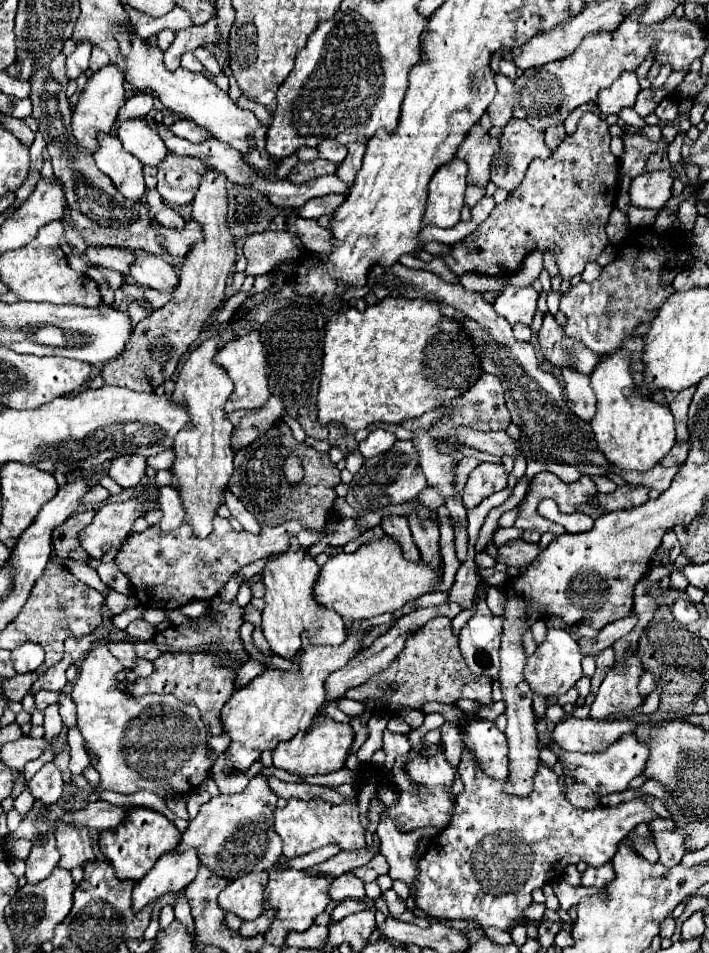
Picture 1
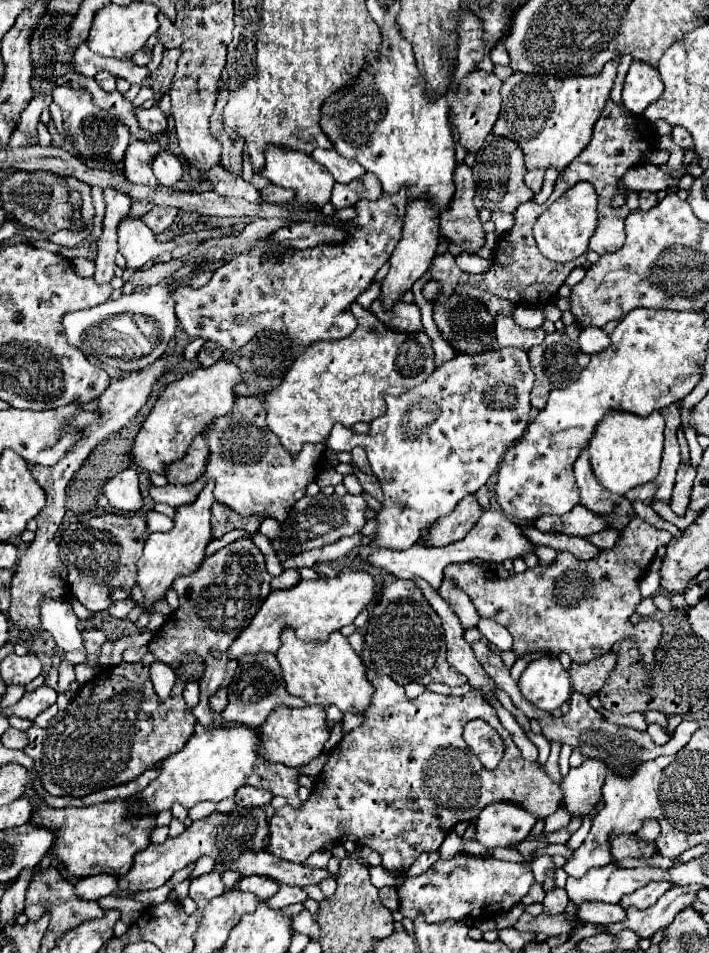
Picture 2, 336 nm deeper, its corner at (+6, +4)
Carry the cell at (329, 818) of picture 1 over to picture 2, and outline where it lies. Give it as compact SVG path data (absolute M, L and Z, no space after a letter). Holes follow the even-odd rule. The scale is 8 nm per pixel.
M376 671L366 673L368 681L374 687L372 705L364 715L364 723L342 737L342 741L334 747L326 761L326 769L316 777L314 789L310 799L298 807L290 809L290 805L278 809L270 819L270 845L268 851L284 861L304 863L312 853L322 851L324 845L346 843L352 841L360 847L370 847L380 853L382 867L392 875L398 877L400 871L408 871L410 865L424 853L436 851L444 841L444 833L452 829L458 821L474 821L478 813L496 801L512 801L528 807L536 819L546 819L558 809L562 799L562 787L552 781L540 763L532 763L522 759L520 749L510 739L508 731L500 725L492 707L480 697L478 691L470 691L462 697L446 697L438 693L424 691L416 699L408 699L404 695L404 687L392 681L388 675L380 675ZM472 719L484 719L504 741L504 755L496 769L488 771L476 759L476 755L468 755L468 767L472 767L472 799L458 799L458 763L456 757L438 757L436 751L464 751L466 743L462 739L462 729Z

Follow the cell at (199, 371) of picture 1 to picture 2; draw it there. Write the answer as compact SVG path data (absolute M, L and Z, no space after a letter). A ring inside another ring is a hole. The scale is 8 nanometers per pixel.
M210 479L202 491L198 493L196 501L192 501L190 505L182 505L176 507L176 515L174 515L174 527L168 533L154 533L148 537L146 545L144 545L144 553L138 561L138 577L136 583L142 587L144 597L146 597L146 607L150 607L154 601L164 599L166 589L172 585L172 581L178 575L188 575L194 571L194 567L198 567L204 559L204 549L212 539L212 525L210 525L210 505L214 501L212 497L212 489L214 489L214 481Z

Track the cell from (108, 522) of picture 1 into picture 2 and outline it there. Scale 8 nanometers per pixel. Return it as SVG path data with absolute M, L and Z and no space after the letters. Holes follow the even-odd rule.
M238 397L232 415L220 417L218 423L208 427L208 447L210 461L206 473L190 485L166 485L166 487L148 487L148 495L154 503L166 503L170 507L180 507L196 499L196 491L204 485L204 479L214 479L214 499L224 501L230 509L240 515L262 513L284 521L290 507L304 497L306 485L314 481L320 473L320 463L324 457L324 445L304 445L302 451L292 455L280 445L280 439L266 425L264 403L256 397Z

